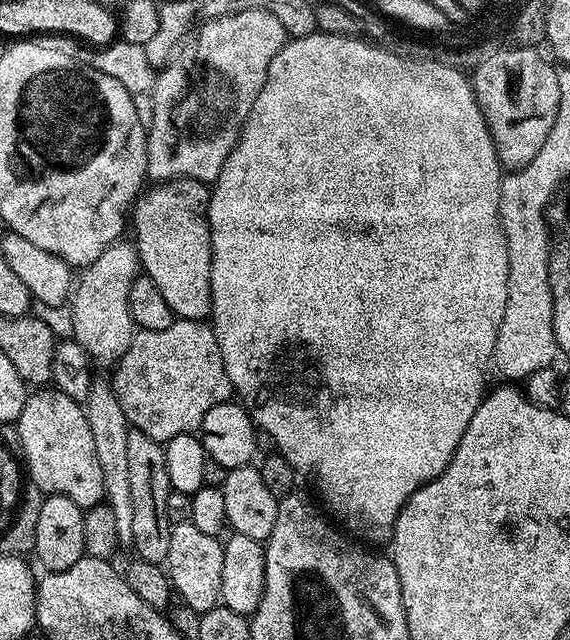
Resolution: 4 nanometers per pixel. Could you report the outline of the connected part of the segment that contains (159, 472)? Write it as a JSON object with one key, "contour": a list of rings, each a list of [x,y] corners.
{"contour":[[[131,429],[128,435],[128,480],[132,486],[132,549],[141,560],[162,565],[168,555],[171,524],[164,503],[170,494],[166,450],[144,431]]]}

